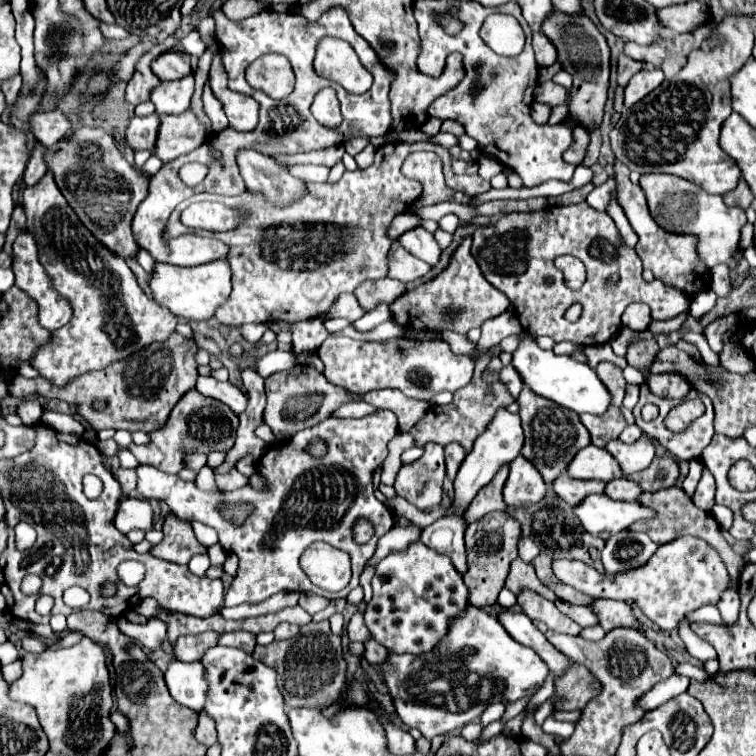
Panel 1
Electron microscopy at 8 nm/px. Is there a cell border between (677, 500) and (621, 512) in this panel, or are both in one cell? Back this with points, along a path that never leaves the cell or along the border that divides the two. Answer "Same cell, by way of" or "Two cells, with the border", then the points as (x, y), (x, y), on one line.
Two cells, with the border (628, 530), (628, 528), (633, 523), (649, 520), (656, 516), (656, 513), (651, 508), (645, 507), (643, 504), (640, 504), (637, 500)

